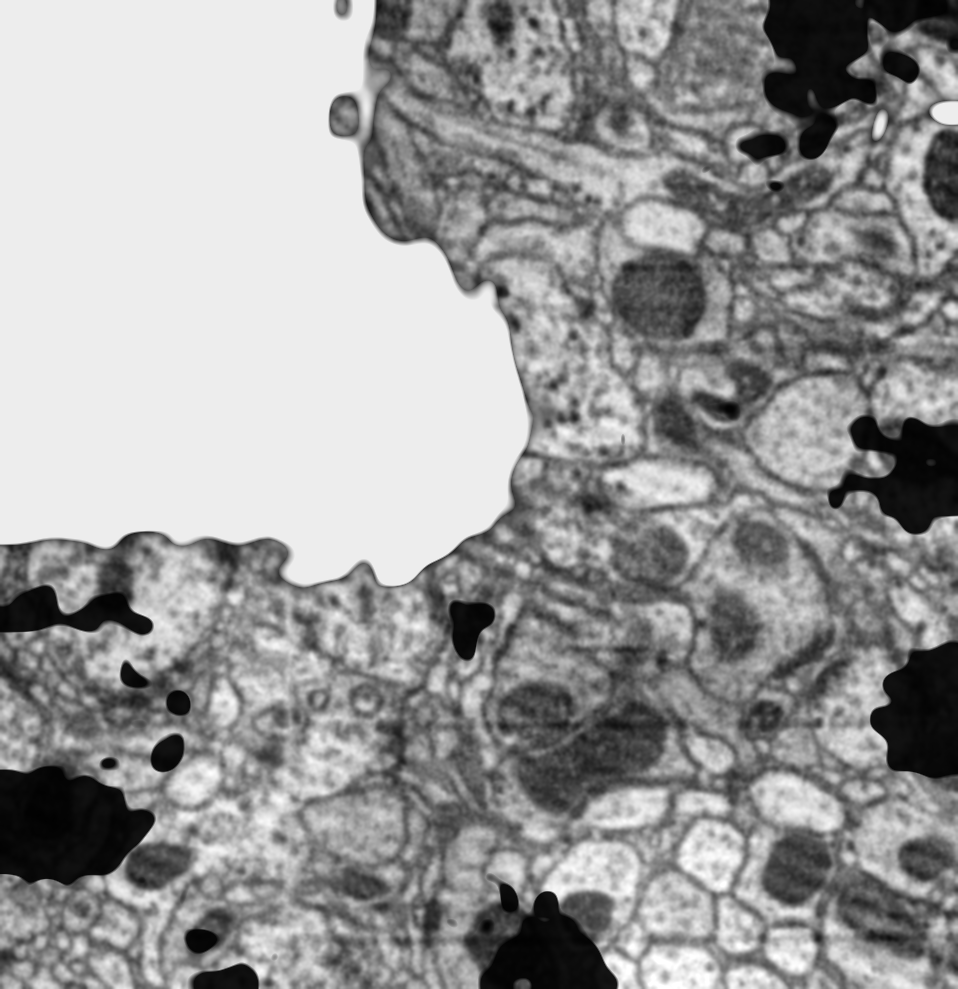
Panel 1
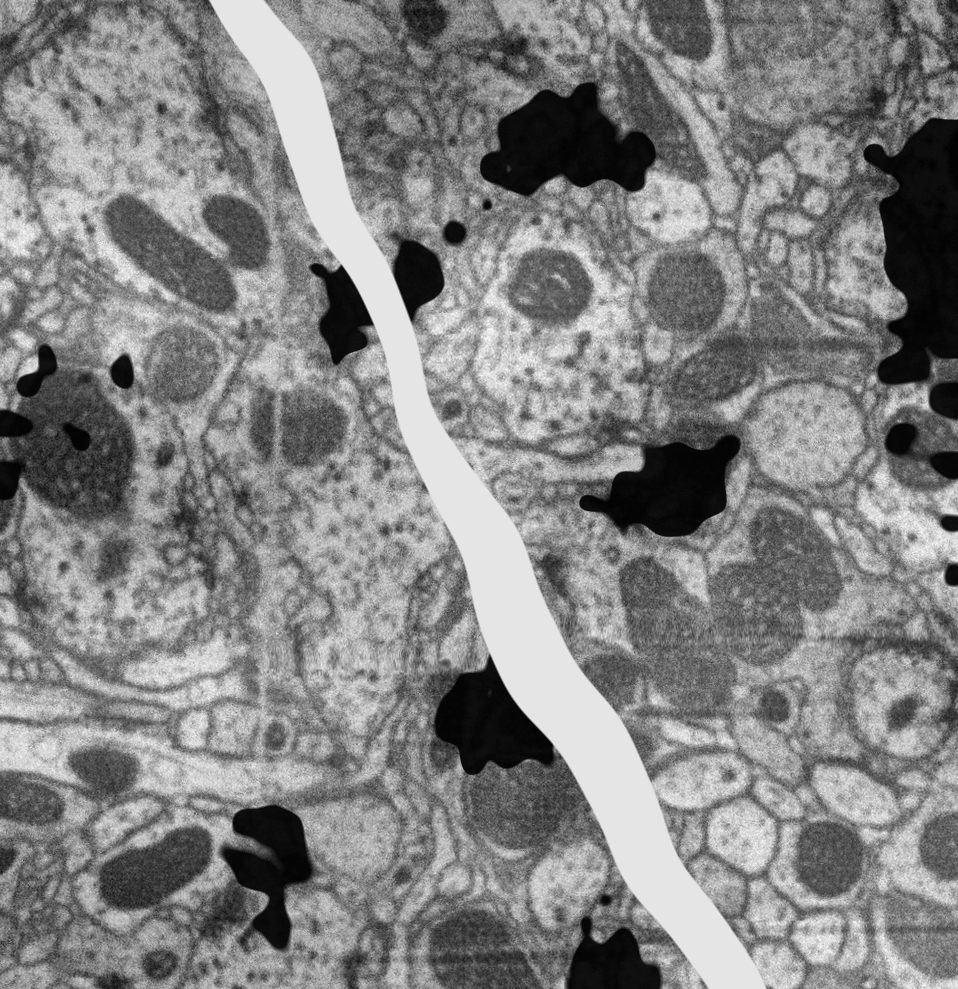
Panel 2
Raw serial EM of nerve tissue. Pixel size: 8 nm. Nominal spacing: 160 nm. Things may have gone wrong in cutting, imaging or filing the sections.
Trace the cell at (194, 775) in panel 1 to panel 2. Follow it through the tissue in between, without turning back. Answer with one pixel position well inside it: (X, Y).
(109, 826)

